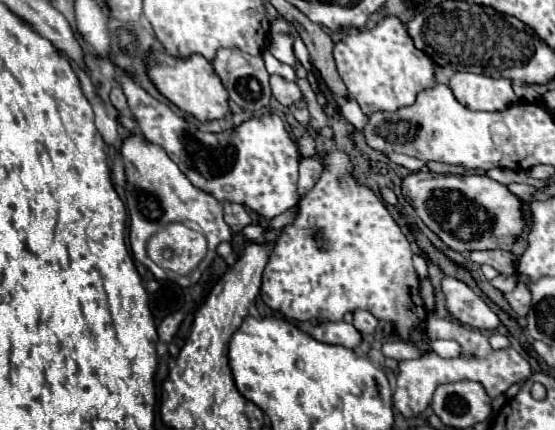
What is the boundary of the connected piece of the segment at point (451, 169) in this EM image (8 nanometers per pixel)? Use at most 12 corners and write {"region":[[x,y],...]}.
{"region":[[429,162],[427,168],[439,174],[471,174],[463,166]]}

